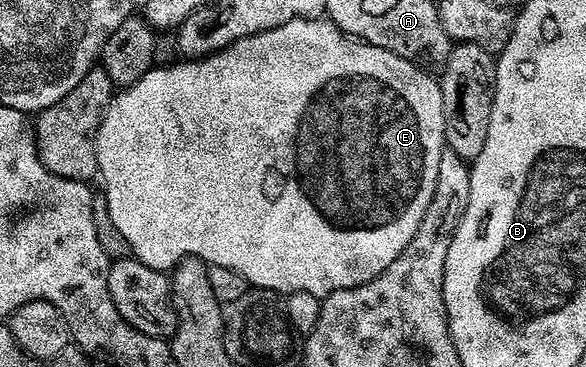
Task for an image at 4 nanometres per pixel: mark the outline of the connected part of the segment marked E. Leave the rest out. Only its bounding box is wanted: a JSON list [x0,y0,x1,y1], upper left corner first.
[97,18,446,297]

